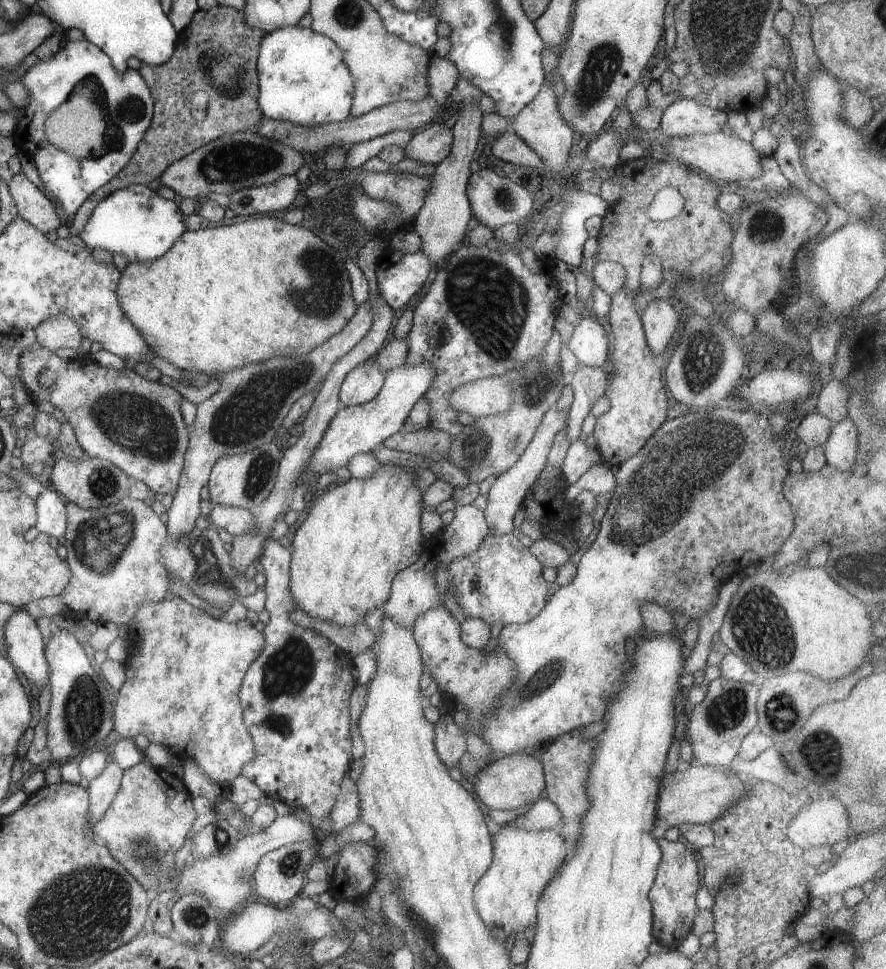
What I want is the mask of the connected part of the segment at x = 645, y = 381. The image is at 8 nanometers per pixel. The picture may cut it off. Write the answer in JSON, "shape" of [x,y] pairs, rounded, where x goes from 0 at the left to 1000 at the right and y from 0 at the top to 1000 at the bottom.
{"shape":[[[702,297],[691,305],[688,324],[684,327],[687,340],[695,346],[693,351],[693,380],[685,394],[683,409],[690,419],[686,426],[674,431],[669,445],[673,462],[682,479],[688,483],[698,481],[708,473],[726,462],[729,455],[754,432],[754,411],[751,392],[747,390],[745,370],[737,367],[731,358],[722,323],[716,317],[714,310],[721,301],[709,302]]]}

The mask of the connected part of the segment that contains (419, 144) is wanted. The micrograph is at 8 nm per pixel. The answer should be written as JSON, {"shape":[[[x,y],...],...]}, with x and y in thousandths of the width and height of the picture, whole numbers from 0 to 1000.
{"shape":[[[490,127],[476,134],[462,146],[456,153],[457,163],[472,166],[473,169],[494,170],[502,165],[511,153],[511,132]]]}

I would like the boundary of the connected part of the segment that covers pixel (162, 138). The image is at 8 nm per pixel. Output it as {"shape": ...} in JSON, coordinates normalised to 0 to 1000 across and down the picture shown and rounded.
{"shape":[[[246,4],[219,14],[217,23],[202,34],[196,57],[190,64],[158,68],[157,76],[170,94],[175,108],[170,128],[142,171],[90,213],[82,224],[80,243],[89,243],[108,213],[126,198],[155,189],[167,191],[179,185],[190,171],[230,149],[290,131],[298,121],[290,105],[289,74],[297,37],[296,30],[283,30],[273,11]]]}

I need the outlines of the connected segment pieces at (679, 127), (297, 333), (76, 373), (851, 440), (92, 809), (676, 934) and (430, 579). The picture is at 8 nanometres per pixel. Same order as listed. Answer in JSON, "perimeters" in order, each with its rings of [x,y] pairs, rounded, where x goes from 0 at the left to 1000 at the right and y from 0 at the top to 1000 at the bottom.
{"perimeters":[[[[766,102],[747,118],[745,135],[754,142],[800,139],[822,130],[822,116],[802,112],[784,102]]],[[[283,225],[262,233],[253,232],[248,235],[226,235],[221,239],[210,239],[199,248],[199,251],[181,267],[167,271],[147,271],[137,281],[132,294],[132,305],[140,324],[156,336],[160,349],[169,355],[177,368],[186,369],[202,381],[233,386],[237,390],[253,388],[264,380],[273,380],[282,374],[298,374],[307,367],[334,368],[345,366],[366,353],[383,345],[402,325],[403,315],[397,307],[394,282],[391,279],[388,264],[372,256],[363,246],[354,239],[343,235],[340,231],[330,231],[323,227],[312,225]]],[[[52,359],[27,361],[20,369],[20,377],[23,390],[30,399],[34,413],[41,417],[45,413],[53,413],[69,423],[81,439],[90,460],[102,472],[124,476],[151,496],[163,497],[168,505],[178,510],[198,511],[214,454],[212,439],[203,425],[207,411],[201,402],[181,394],[164,392],[149,381],[117,380],[100,366],[71,372],[67,364]]],[[[958,431],[939,440],[936,454],[929,458],[935,480],[948,487],[965,485],[971,445]]],[[[124,783],[115,799],[100,807],[98,816],[102,827],[99,846],[102,854],[120,839],[122,831],[128,827],[135,813],[140,796],[131,785]]],[[[743,866],[747,883],[742,901],[731,920],[736,931],[737,968],[753,978],[765,979],[769,970],[780,962],[780,958],[790,939],[786,933],[786,924],[790,914],[788,892],[782,876],[772,867],[758,869],[754,866]]],[[[475,580],[451,589],[442,600],[438,619],[431,623],[435,636],[465,651],[475,634],[501,623],[490,601],[492,586],[485,584],[483,590],[483,584]]]]}

